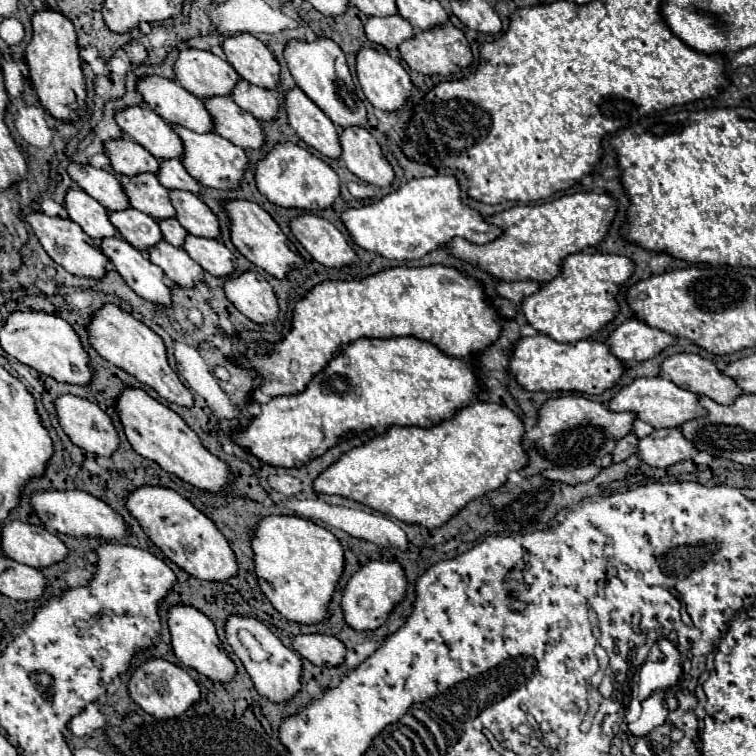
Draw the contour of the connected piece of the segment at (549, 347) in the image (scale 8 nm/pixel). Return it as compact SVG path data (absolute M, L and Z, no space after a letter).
M529 336L519 338L513 346L509 374L525 388L525 390L541 390L541 392L585 392L585 394L601 394L611 388L623 368L621 362L609 352L603 342L579 340L561 344L549 336Z

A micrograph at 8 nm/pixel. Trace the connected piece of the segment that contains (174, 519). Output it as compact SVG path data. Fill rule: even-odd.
M139 486L129 492L125 506L153 544L191 576L201 580L227 580L237 574L235 554L225 536L217 530L213 520L209 520L179 492L165 486Z

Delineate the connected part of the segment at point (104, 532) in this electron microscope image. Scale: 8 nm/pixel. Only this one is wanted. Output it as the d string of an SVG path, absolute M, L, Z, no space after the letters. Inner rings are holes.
M35 490L31 494L31 506L39 520L53 532L71 534L77 538L97 536L103 540L119 540L127 534L123 518L117 518L117 514L105 502L83 490Z

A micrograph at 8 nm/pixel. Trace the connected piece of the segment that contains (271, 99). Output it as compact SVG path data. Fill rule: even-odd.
M239 78L239 82L235 84L231 98L239 108L243 108L245 112L253 114L259 120L273 120L277 116L277 110L279 110L277 98L271 90L249 84L243 78Z

